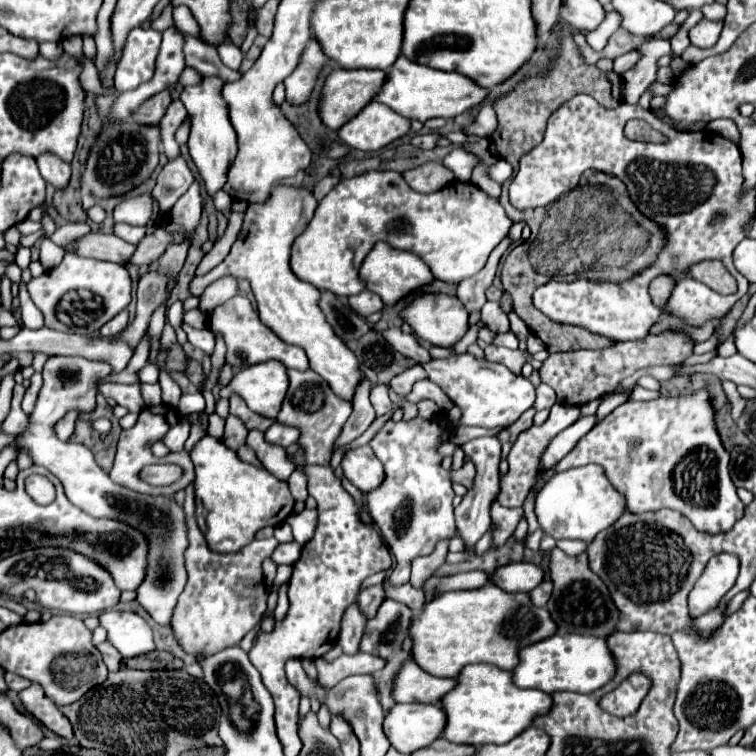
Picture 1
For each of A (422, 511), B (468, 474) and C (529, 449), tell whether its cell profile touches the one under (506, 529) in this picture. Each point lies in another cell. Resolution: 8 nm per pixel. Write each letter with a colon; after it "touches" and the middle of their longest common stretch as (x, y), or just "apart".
A: apart
B: apart
C: touches (505, 506)

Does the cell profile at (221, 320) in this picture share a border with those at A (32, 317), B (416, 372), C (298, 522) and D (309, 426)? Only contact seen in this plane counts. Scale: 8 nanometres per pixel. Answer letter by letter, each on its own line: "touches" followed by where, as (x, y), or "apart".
A: apart
B: apart
C: apart
D: touches (298, 369)

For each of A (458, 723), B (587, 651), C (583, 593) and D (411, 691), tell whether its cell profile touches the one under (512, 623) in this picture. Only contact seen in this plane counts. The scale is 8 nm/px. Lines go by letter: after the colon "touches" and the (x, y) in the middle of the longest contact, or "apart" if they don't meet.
A: touches (484, 663)
B: touches (529, 645)
C: touches (552, 619)
D: touches (430, 673)

